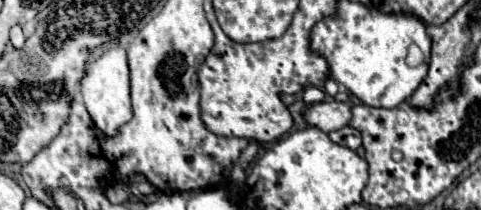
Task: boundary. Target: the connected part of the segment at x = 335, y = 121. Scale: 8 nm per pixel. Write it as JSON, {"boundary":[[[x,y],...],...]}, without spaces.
{"boundary":[[[334,99],[314,103],[304,113],[304,121],[310,127],[318,127],[324,133],[330,133],[330,131],[346,127],[350,123],[350,119],[352,119],[350,105],[348,103],[338,103]]]}

